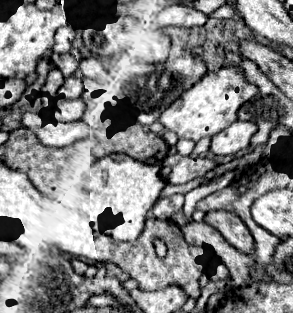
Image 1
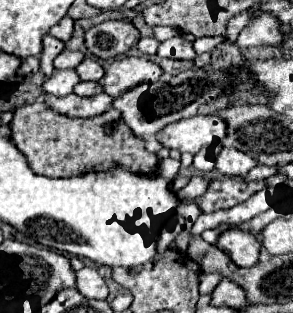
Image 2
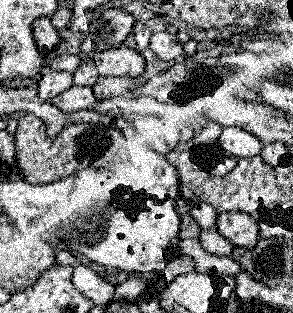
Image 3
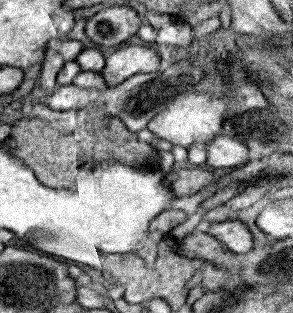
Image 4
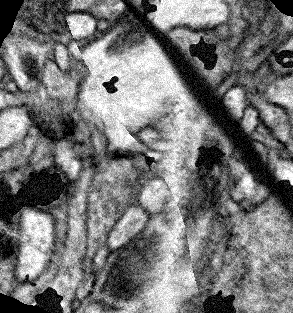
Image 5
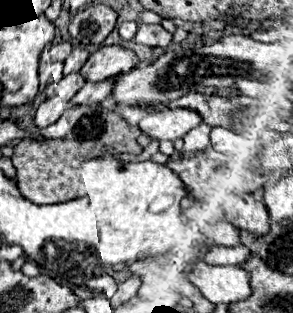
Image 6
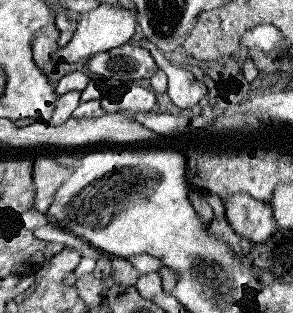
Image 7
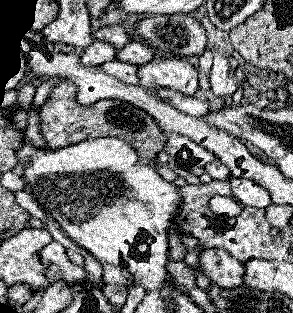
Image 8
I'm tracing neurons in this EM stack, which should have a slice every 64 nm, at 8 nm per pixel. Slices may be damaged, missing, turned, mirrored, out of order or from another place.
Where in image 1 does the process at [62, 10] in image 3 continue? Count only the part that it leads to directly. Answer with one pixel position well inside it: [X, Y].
[67, 64]

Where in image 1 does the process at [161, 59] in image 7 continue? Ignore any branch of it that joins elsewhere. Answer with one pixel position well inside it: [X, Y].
[179, 15]

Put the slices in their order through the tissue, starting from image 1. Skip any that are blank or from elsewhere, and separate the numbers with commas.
1, 4, 2, 5, 6, 3, 8, 7

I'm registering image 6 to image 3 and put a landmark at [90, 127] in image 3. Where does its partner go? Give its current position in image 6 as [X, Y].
[82, 116]

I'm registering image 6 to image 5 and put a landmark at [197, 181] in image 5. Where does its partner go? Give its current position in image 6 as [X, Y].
[186, 79]

